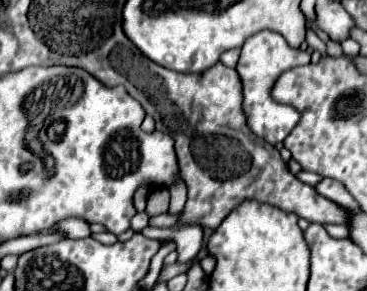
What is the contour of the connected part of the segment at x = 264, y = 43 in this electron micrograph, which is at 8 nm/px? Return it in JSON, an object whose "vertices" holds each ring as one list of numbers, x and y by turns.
{"vertices":[[263,31,257,33,253,37,249,37,243,47,241,47,241,59,237,65,237,71,241,73,241,81,243,81,243,107,247,113,247,121,251,131,269,141,271,145,281,143,293,129,293,125,297,125,299,121,299,113,291,107,291,105,281,105,275,103,269,93,273,87,273,81,287,69,299,67,299,65,307,65,311,61,311,55,307,51,301,49,293,49,289,47,283,37,275,31]]}

